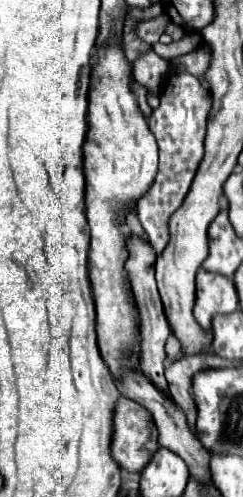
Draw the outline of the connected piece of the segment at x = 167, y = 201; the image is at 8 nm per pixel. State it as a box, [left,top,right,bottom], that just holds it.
[137,67,211,253]

